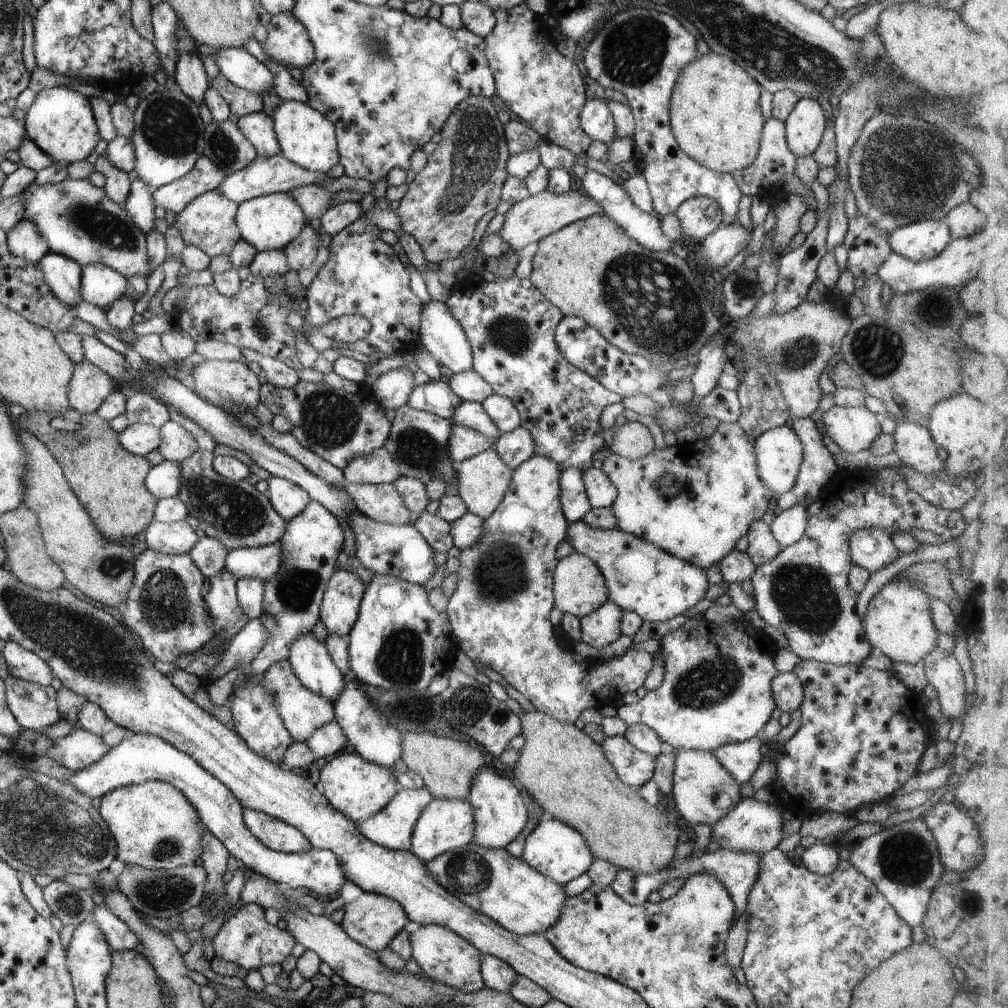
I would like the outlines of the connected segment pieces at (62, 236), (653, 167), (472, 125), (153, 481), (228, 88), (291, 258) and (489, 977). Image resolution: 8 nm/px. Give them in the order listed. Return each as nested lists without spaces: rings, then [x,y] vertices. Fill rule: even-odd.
[[[66,178],[62,182],[36,184],[35,180],[22,193],[24,202],[24,219],[30,220],[38,232],[49,244],[49,251],[69,257],[84,268],[88,264],[104,264],[116,269],[122,276],[150,277],[153,272],[152,262],[148,254],[148,237],[142,233],[133,222],[133,218],[123,208],[108,196],[102,188],[87,179],[71,180]]]
[[[628,8],[628,10],[614,14],[600,32],[593,36],[592,41],[584,48],[584,66],[586,74],[596,80],[608,92],[620,91],[628,100],[628,106],[635,121],[633,162],[636,169],[644,176],[648,184],[654,214],[659,218],[675,212],[686,200],[704,196],[714,200],[722,208],[723,225],[738,224],[737,212],[743,193],[734,181],[732,173],[718,173],[701,166],[697,161],[678,147],[670,127],[670,100],[678,76],[686,64],[699,57],[696,38],[688,32],[674,16],[663,14],[655,10],[642,8]]]
[[[469,97],[446,118],[440,134],[442,140],[434,152],[428,155],[428,164],[416,174],[408,186],[406,195],[400,200],[397,210],[402,224],[402,230],[418,242],[427,262],[440,264],[444,260],[452,260],[465,255],[476,237],[478,221],[482,216],[496,210],[501,203],[501,191],[508,180],[506,164],[510,156],[504,126],[498,118],[491,98]]]
[[[164,459],[146,476],[145,485],[157,499],[176,497],[180,492],[180,463]]]
[[[219,72],[214,80],[209,80],[210,87],[214,88],[226,100],[231,112],[242,117],[244,115],[261,112],[264,100],[261,94],[248,92],[228,81],[228,78]]]
[[[309,224],[283,250],[288,258],[289,271],[298,273],[313,266],[322,246],[318,232]]]
[[[480,954],[480,974],[485,987],[502,993],[510,993],[510,986],[514,986],[517,976],[506,962],[490,954]]]

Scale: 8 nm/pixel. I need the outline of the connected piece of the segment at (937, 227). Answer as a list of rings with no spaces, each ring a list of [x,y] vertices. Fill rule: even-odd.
[[[924,220],[896,228],[888,244],[893,253],[920,262],[938,256],[952,240],[944,221]]]

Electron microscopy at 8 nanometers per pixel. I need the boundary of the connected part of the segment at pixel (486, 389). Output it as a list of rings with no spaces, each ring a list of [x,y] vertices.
[[[473,369],[454,374],[448,380],[448,386],[462,401],[482,403],[493,394],[490,384],[486,384],[486,380],[478,376],[478,372],[474,372]]]

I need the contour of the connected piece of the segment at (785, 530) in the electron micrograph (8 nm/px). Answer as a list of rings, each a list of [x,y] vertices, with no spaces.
[[[795,505],[779,513],[769,525],[781,549],[795,544],[804,536],[808,523],[807,506]]]

